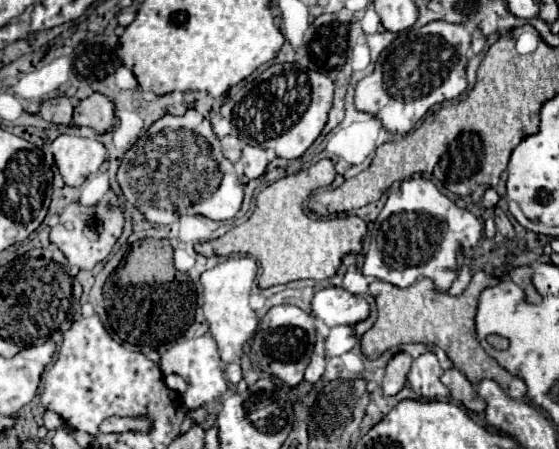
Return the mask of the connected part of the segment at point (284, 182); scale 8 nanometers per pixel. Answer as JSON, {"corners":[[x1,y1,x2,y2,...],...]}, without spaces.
{"corners":[[322,159,310,169,278,179,258,195,256,209,246,223,232,227,228,233,224,233,214,241,196,243,194,245,196,253,210,257,210,247,212,247,214,255,218,257,228,257,236,253,256,257,262,265,260,289,268,289,280,283,290,283,296,279,324,281,332,277,346,253,362,251,362,239,366,235,366,223,353,214,344,217,332,216,329,219,323,217,319,220,312,220,304,215,302,211,304,195,312,193,318,187,330,185,334,177,336,177,334,163,330,159]]}

